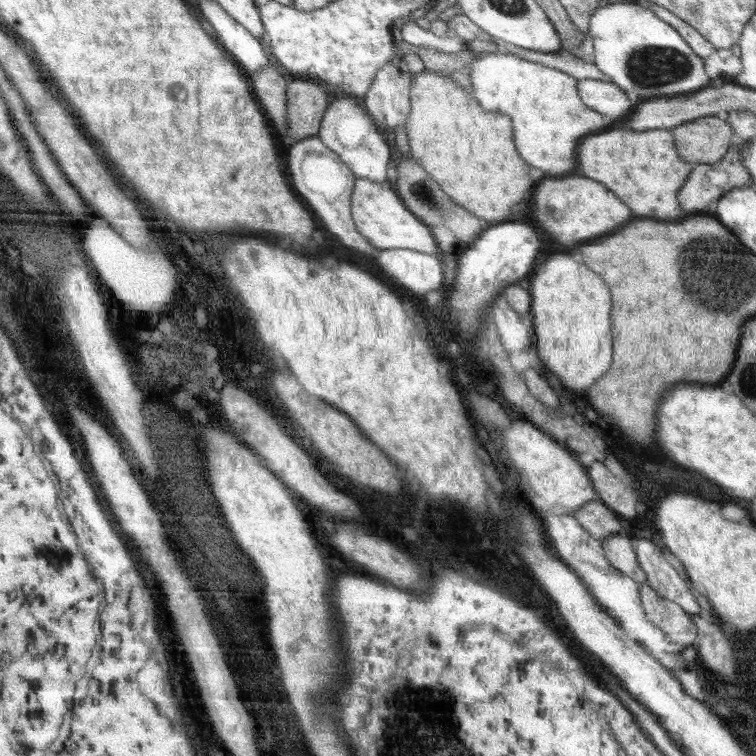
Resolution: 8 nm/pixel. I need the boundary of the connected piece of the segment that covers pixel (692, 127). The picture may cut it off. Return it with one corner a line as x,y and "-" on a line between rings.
706,116
671,128
677,153
682,160
693,165
716,164
724,158
730,144
744,142
736,134
728,121
716,116

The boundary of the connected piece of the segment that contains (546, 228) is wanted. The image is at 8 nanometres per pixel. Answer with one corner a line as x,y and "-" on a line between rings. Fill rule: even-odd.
584,176
542,178
538,188
534,188
531,200
530,220
560,244
582,244
612,234
632,218
632,212
624,202
602,184

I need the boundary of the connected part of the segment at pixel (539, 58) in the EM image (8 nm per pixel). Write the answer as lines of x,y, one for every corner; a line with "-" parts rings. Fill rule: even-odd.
509,43
502,45
504,51
512,53
522,59
536,62
550,68
555,68
576,80
596,79
605,82
612,82
607,74
604,74
592,60
581,59
567,50
562,52
538,52
536,50
523,49

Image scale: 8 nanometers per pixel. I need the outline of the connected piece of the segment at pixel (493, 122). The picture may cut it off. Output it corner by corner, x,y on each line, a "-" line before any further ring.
424,69
413,73
410,87
410,116
405,120
410,154
439,184
439,187
462,208
486,222
504,222
510,216
510,207
522,202
534,184
530,166
516,152
513,120
500,112
486,112
476,100
452,77

